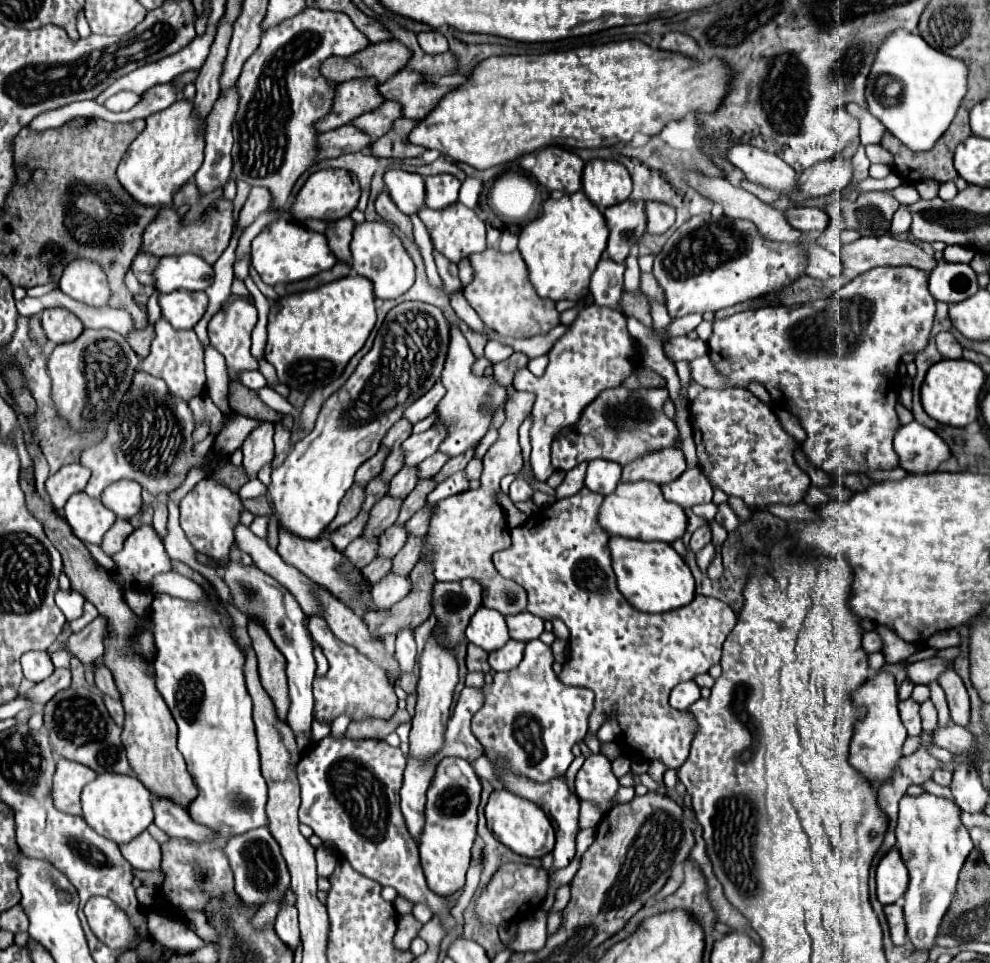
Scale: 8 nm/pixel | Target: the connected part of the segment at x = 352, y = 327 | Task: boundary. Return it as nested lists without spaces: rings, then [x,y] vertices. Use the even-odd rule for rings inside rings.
[[[346,275],[318,289],[286,295],[268,313],[268,341],[264,359],[274,365],[278,381],[306,395],[336,381],[348,361],[364,347],[376,323],[372,283],[360,275]]]

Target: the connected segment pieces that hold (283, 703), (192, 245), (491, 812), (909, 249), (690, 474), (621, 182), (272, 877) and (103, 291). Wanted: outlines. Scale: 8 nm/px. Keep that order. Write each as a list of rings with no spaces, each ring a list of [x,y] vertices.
[[[248,625],[248,635],[252,639],[252,647],[258,655],[258,673],[262,687],[270,695],[276,707],[276,715],[280,721],[286,723],[286,715],[290,709],[290,695],[288,695],[288,675],[286,675],[286,661],[274,649],[274,643],[258,629],[258,625]]]
[[[218,199],[214,203],[214,207],[216,209],[210,213],[210,217],[206,221],[200,219],[196,223],[190,223],[188,227],[180,225],[180,217],[172,209],[162,209],[160,215],[146,227],[142,251],[148,251],[148,253],[158,255],[158,257],[194,253],[194,255],[200,255],[202,259],[206,259],[210,265],[214,265],[218,261],[218,257],[222,255],[222,251],[228,247],[230,237],[232,237],[232,227],[234,227],[232,203],[226,199]]]
[[[506,789],[492,791],[486,805],[486,821],[488,821],[488,829],[496,835],[496,839],[518,855],[544,857],[554,849],[554,829],[550,819],[544,815],[544,811],[528,799],[510,795],[510,791]]]
[[[892,235],[882,237],[860,237],[842,247],[840,259],[844,271],[860,275],[874,267],[896,267],[910,265],[922,271],[930,271],[936,265],[934,257],[928,257],[920,247],[910,241],[900,241]]]
[[[686,469],[678,479],[664,483],[662,493],[668,501],[678,503],[682,507],[708,503],[712,501],[712,485],[700,469]]]
[[[592,159],[586,163],[582,173],[582,189],[596,207],[606,209],[630,197],[632,179],[624,165],[616,161]]]
[[[268,827],[232,837],[226,843],[226,855],[230,857],[230,865],[234,871],[236,893],[246,905],[260,907],[270,901],[282,901],[282,897],[290,889],[290,871],[286,867],[286,861],[280,855],[278,843],[274,841],[274,837],[270,837]]]
[[[72,261],[58,285],[72,299],[90,307],[106,307],[110,301],[110,287],[106,275],[94,261]]]

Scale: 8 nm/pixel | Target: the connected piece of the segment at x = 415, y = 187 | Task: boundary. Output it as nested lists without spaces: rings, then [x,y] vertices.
[[[392,169],[384,173],[384,185],[400,211],[418,213],[422,207],[426,207],[426,189],[420,175]]]

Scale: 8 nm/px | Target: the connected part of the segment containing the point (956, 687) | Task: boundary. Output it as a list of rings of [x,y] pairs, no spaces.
[[[946,669],[938,677],[938,683],[942,685],[942,689],[946,693],[950,717],[954,719],[954,723],[966,725],[970,719],[970,701],[968,701],[968,693],[966,693],[966,687],[964,687],[960,675],[954,669]]]

